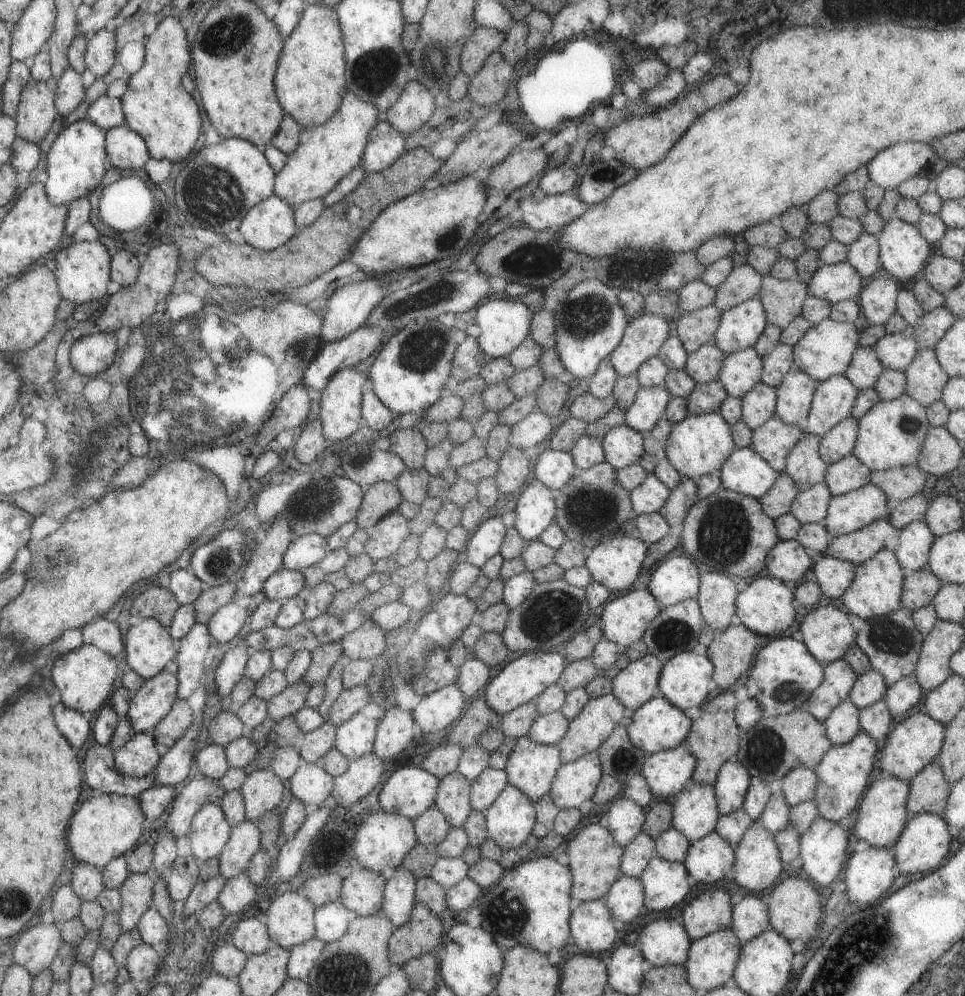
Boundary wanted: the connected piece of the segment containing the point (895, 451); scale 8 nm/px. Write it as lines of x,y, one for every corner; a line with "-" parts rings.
901,393
888,401
877,401
856,419
856,439
851,454
870,471
880,471
916,464
918,454
930,424
925,407
908,394

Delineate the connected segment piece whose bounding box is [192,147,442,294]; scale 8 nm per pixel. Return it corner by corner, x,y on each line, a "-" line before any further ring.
415,147
404,150
387,168
376,173
366,173
349,194
331,206
324,207
319,217
296,231
281,246
260,251
245,243
236,245
230,241
221,241
218,245
203,249
194,258
192,270
207,283
216,286
263,288
271,294
285,286
293,289
302,287
345,260
350,246
375,217
392,202
421,189
423,182
434,176
441,163
429,154
428,149

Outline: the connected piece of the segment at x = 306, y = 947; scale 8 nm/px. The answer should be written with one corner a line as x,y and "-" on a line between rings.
313,936
308,941
289,949
286,964
286,975
288,978
305,980
309,971
313,968
315,959
322,951
323,945
323,941

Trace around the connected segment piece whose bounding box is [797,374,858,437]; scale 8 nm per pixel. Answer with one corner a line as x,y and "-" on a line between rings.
843,374
817,382
809,412
797,426
803,434
824,435
833,425
850,416
857,393
858,390

